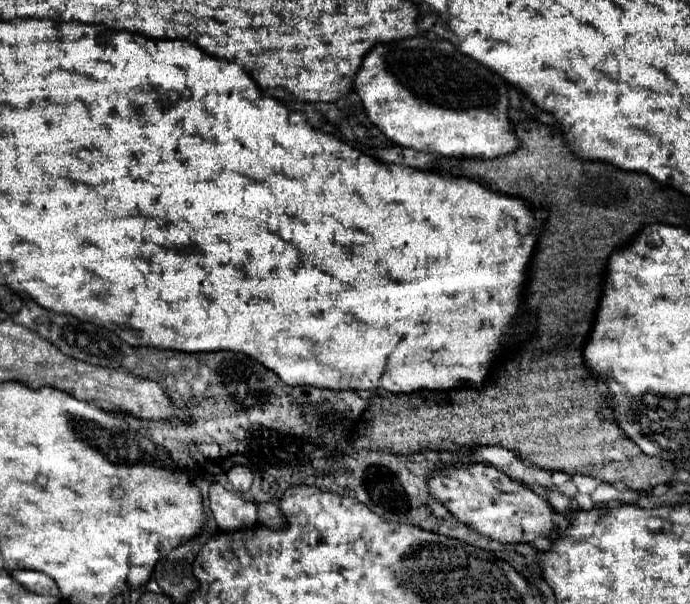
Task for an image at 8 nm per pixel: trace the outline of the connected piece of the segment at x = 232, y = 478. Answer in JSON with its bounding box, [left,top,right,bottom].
[227,466,253,492]

